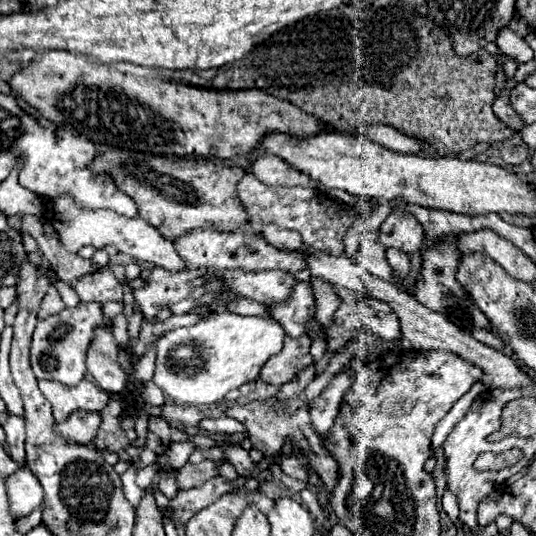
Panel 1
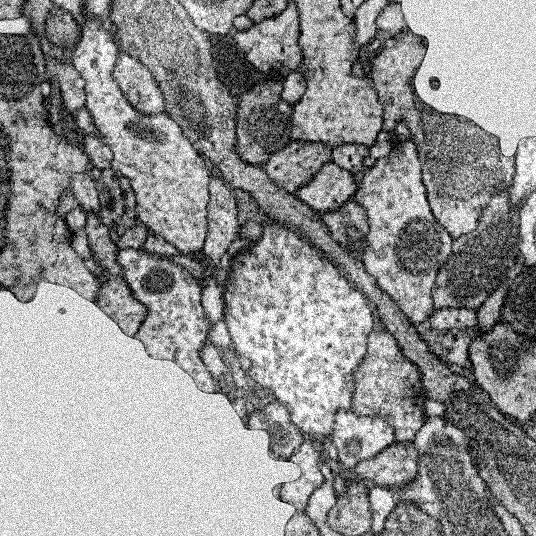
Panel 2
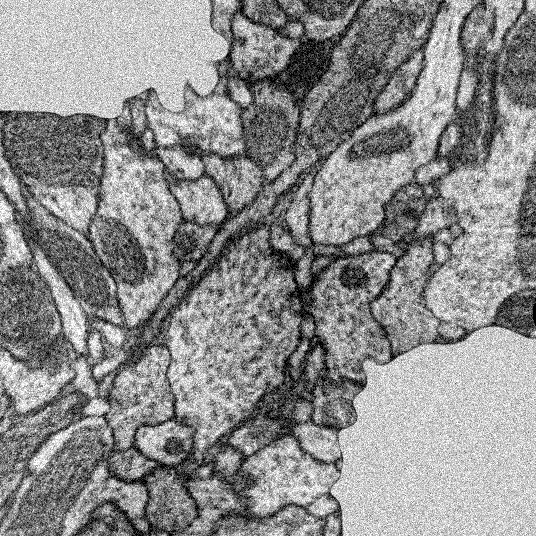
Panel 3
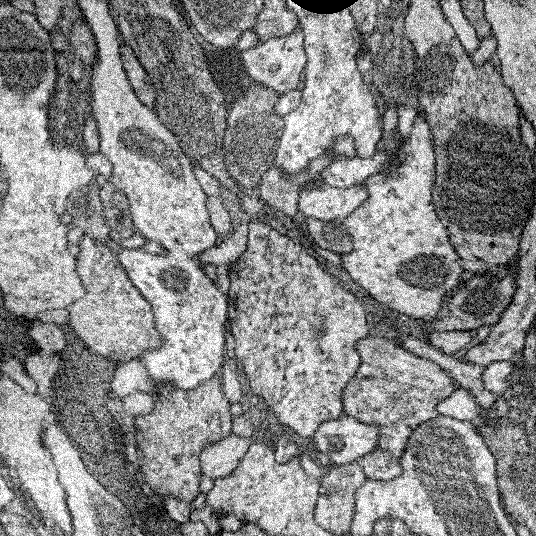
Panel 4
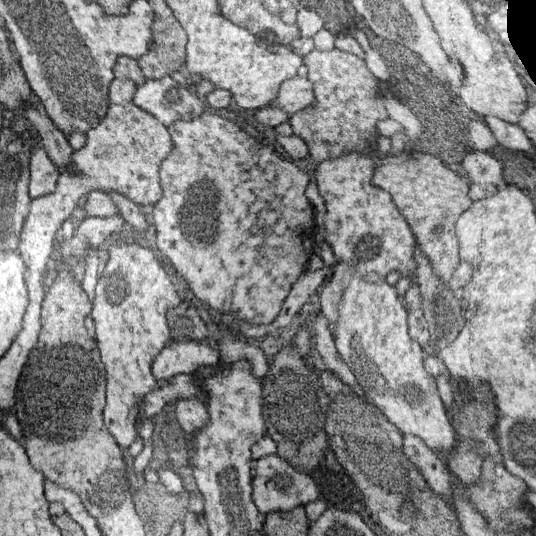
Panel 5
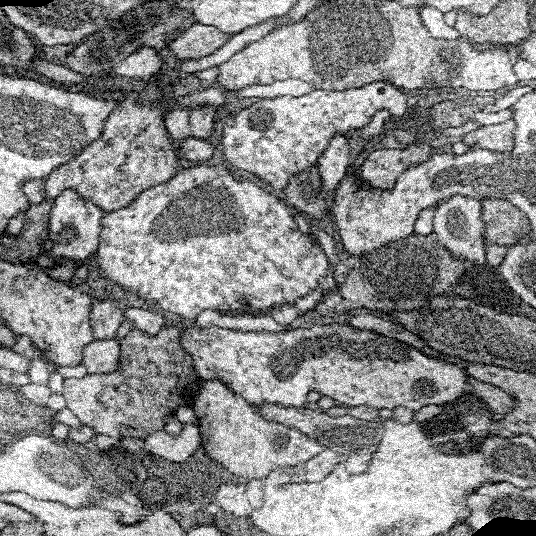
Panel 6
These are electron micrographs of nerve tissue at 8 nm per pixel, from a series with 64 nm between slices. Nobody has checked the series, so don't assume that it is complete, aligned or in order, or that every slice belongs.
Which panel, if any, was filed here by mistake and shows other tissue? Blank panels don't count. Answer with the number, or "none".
1

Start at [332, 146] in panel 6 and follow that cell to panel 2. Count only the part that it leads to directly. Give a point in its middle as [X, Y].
[332, 187]

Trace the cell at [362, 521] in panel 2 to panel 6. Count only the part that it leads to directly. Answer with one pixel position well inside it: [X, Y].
[34, 233]

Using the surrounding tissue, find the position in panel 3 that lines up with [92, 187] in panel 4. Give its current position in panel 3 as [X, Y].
[435, 198]

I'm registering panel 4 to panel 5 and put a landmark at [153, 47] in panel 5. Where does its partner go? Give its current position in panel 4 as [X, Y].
[349, 493]

